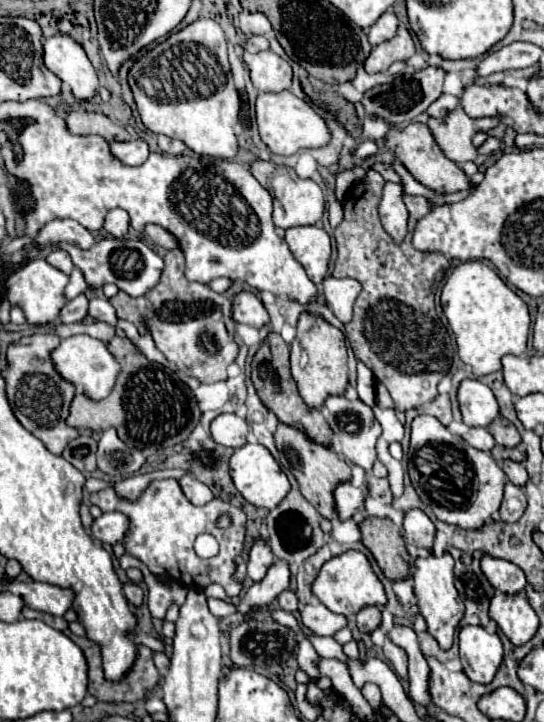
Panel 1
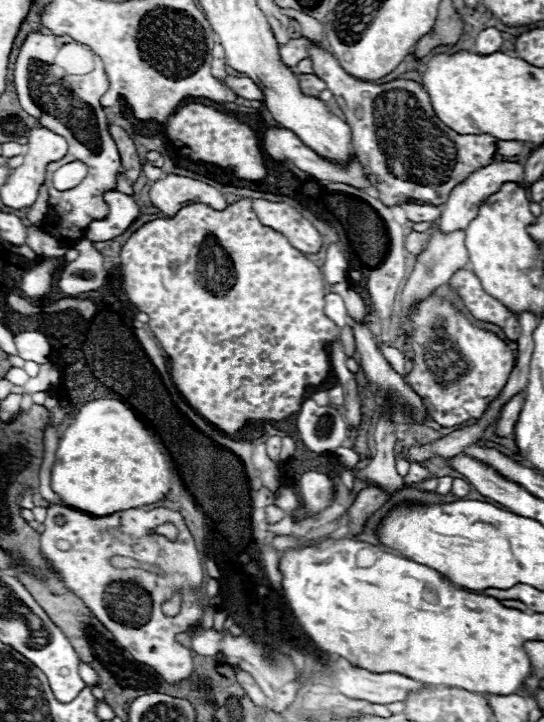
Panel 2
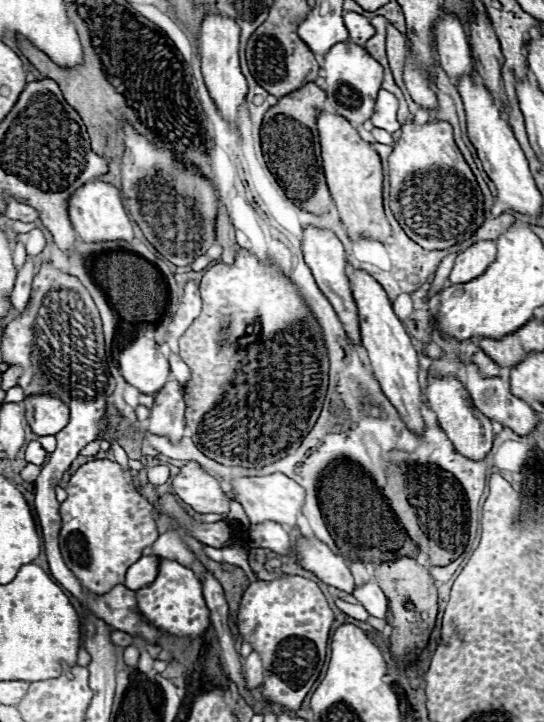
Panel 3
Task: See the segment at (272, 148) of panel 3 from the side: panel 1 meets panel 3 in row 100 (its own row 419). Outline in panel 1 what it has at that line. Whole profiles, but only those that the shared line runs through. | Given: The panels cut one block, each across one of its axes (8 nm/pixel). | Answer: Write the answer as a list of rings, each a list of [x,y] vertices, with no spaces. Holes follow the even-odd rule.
[[[270,334],[266,338],[266,342],[260,346],[260,350],[256,352],[254,360],[252,360],[252,382],[254,382],[254,388],[256,388],[262,404],[268,410],[272,410],[282,424],[288,424],[288,426],[292,426],[296,430],[302,430],[312,442],[328,448],[328,446],[332,446],[332,430],[326,424],[322,412],[308,408],[304,404],[304,400],[300,398],[296,382],[294,382],[294,378],[290,374],[290,358],[288,356],[290,356],[290,350],[288,350],[286,342],[278,334]]]

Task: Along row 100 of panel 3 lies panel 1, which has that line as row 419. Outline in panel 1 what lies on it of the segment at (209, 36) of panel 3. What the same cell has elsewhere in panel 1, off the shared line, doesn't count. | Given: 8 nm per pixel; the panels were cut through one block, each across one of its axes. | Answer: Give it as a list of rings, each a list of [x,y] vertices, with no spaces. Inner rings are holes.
[[[220,414],[212,420],[212,438],[222,446],[240,448],[246,444],[246,434],[248,424],[236,414]]]

